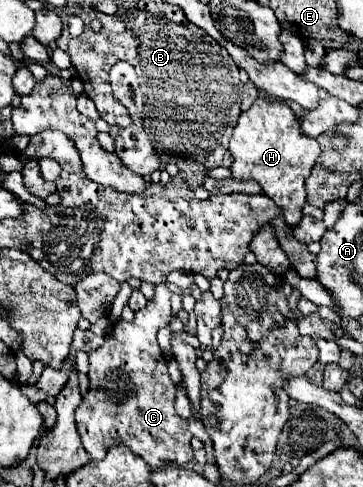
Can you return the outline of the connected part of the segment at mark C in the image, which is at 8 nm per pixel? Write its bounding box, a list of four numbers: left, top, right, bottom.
[76,284,194,470]

